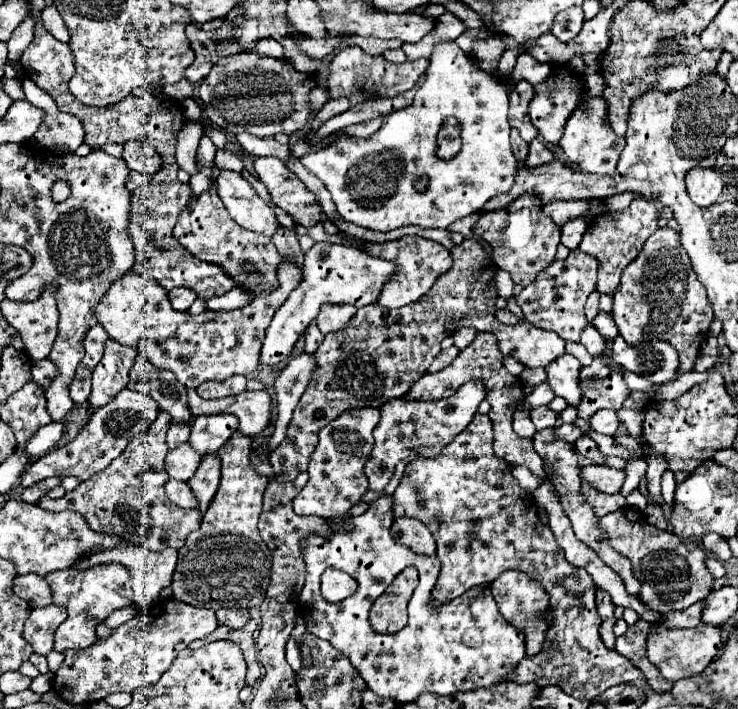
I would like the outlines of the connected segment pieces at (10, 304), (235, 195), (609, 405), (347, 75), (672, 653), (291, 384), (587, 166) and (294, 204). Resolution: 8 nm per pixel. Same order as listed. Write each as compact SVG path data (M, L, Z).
M51 287L33 303L3 299L1 313L11 327L21 331L25 351L33 361L49 355L57 333L57 307Z
M221 171L217 191L231 219L241 227L273 237L281 227L275 211L255 193L251 183L235 171Z
M607 343L607 353L595 357L591 367L581 369L581 391L583 399L577 407L581 419L589 419L599 409L621 409L629 395L629 389L621 375L621 365L613 363L607 367L603 361L611 359L611 343Z
M345 47L341 49L333 61L329 63L329 77L327 77L327 89L331 99L347 97L351 105L369 101L369 99L381 99L381 97L397 97L405 91L409 91L425 73L427 59L417 61L405 61L405 63L389 63L381 55L367 55L361 47Z
M663 623L651 625L647 637L647 657L669 681L679 681L683 677L693 677L701 673L721 651L721 627L699 623L693 629L669 629Z
M297 355L289 361L289 365L279 373L277 381L275 381L275 399L277 399L277 421L275 421L275 433L267 439L267 445L271 449L275 449L283 439L285 439L285 431L287 425L291 421L293 409L297 407L305 387L311 381L311 373L315 367L315 359L313 355Z
M591 97L591 105L577 109L567 125L565 125L565 133L561 137L559 147L565 151L565 155L569 157L571 163L581 165L581 169L585 173L597 173L597 175L613 175L619 155L625 147L625 137L619 137L613 133L613 129L609 125L605 125L607 117L607 103L603 97Z
M257 157L253 167L257 177L265 183L271 195L271 203L289 213L297 225L313 227L321 221L321 207L317 197L285 167L281 159Z

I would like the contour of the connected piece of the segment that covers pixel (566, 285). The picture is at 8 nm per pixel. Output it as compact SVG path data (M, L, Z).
M575 249L569 253L567 261L555 261L551 267L543 269L537 275L537 279L517 295L517 303L527 323L533 323L539 329L555 331L565 341L579 341L583 329L589 325L583 307L587 297L595 291L595 283L597 283L597 259Z

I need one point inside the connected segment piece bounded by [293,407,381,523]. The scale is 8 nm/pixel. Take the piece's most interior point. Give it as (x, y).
(337, 481)

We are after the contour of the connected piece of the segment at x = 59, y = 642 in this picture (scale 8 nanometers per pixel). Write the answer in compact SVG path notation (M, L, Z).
M101 563L89 569L63 569L61 573L49 573L45 577L53 589L53 603L67 609L67 619L59 625L55 633L55 651L65 649L85 649L97 641L95 627L103 623L113 611L127 607L133 603L133 587L131 573L125 565L117 563Z

